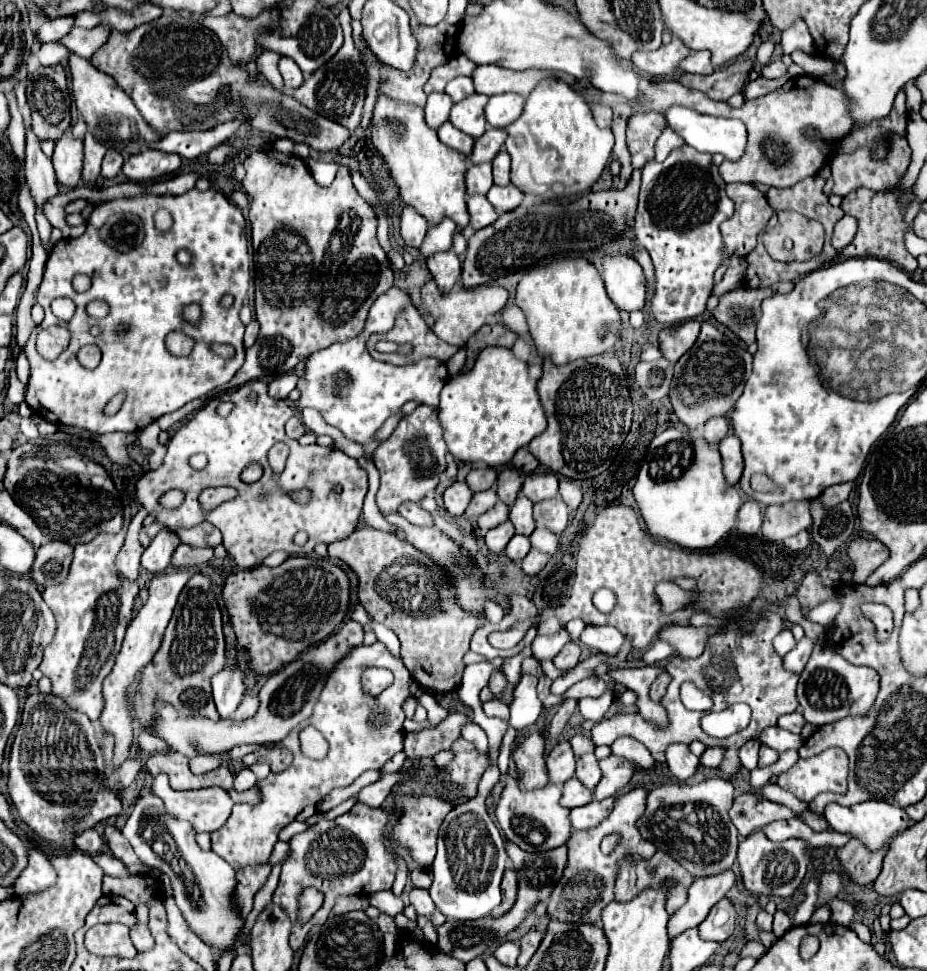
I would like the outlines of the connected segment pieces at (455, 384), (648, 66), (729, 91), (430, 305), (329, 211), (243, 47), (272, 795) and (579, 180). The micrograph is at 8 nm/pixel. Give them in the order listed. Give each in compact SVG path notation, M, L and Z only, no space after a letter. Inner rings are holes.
M487 347L479 353L473 369L469 373L461 373L449 379L441 391L441 405L439 405L439 421L445 427L445 441L449 453L459 461L483 461L489 467L507 465L519 447L529 445L533 437L545 431L547 417L541 407L535 381L527 373L527 363L519 361L511 349L505 347Z
M673 39L657 51L637 51L631 57L631 63L651 77L673 77L685 55L691 55L691 49L687 49L681 39Z
M733 63L721 69L715 69L711 75L689 75L685 73L681 77L681 83L687 87L693 87L697 91L703 91L707 97L715 101L727 101L731 95L743 91L745 77L751 71L751 63Z
M431 279L421 287L421 293L429 313L433 313L435 317L435 325L433 325L435 335L439 335L445 343L451 343L451 345L465 345L469 337L475 335L485 325L485 319L501 311L507 303L507 289L499 285L479 285L471 289L457 285L449 293L443 293L439 291L437 283Z
M263 149L263 151L255 151L251 153L245 163L243 163L247 175L243 179L243 189L245 193L249 195L249 221L251 221L251 227L253 227L253 253L255 253L255 311L257 311L257 321L261 325L261 331L259 331L259 341L255 341L253 347L249 347L245 353L245 363L243 367L237 371L237 375L223 387L219 389L213 389L209 395L215 397L217 393L223 393L227 389L233 389L233 387L239 387L239 385L245 385L249 381L255 381L255 379L261 379L261 377L275 377L275 375L283 375L283 373L289 373L299 361L307 359L311 353L319 351L319 349L325 349L337 341L347 341L351 337L357 337L361 331L363 331L363 325L365 325L365 319L367 319L367 313L369 313L369 307L373 305L373 301L389 291L393 287L393 271L391 271L391 265L389 265L389 259L387 255L383 255L383 249L377 241L377 217L371 209L371 205L367 201L363 201L359 197L359 193L355 191L353 183L351 183L351 177L349 177L349 169L347 167L341 167L333 185L331 187L319 187L309 169L305 167L303 159L299 157L285 157L281 153L277 153L275 149ZM337 231L337 249L327 249L329 247L329 241L331 237L335 235Z
M271 5L255 19L243 19L237 17L235 13L229 13L227 17L205 17L203 23L219 35L221 43L227 47L231 61L241 65L249 61L257 49L257 41L255 41L257 29L269 27L269 23L275 17L277 15L273 15L273 5Z
M383 643L355 647L337 667L331 671L327 685L319 697L313 715L305 725L313 725L327 739L329 753L325 759L314 761L302 754L299 731L291 731L279 745L293 753L293 763L281 771L271 773L265 781L257 783L261 791L261 803L237 803L229 821L215 833L211 833L211 849L231 863L235 869L245 865L257 865L269 859L279 831L295 819L295 815L307 805L319 805L335 787L349 787L365 771L381 769L395 753L403 751L403 703L409 697L411 673L401 659L395 659ZM367 667L385 667L393 673L393 683L387 691L371 697L363 691L361 675Z
M557 77L541 79L525 99L523 115L507 129L505 151L511 155L511 183L523 193L541 199L581 193L589 189L605 169L611 149L613 131L595 125L587 101Z

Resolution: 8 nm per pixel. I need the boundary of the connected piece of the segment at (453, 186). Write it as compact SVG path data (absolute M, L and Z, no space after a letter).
M379 93L371 119L371 141L377 153L383 155L385 163L389 165L391 177L395 179L401 199L407 205L415 207L429 223L439 223L441 219L449 217L459 229L469 225L465 205L467 157L439 141L437 131L425 123L421 107L395 101L385 93Z

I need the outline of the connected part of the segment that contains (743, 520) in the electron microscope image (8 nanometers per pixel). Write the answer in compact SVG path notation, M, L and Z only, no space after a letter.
M749 499L743 503L743 507L739 509L739 523L737 523L737 529L745 535L755 535L763 525L763 507Z

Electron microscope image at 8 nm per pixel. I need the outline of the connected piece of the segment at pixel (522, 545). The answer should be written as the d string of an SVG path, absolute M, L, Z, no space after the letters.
M513 535L513 539L507 543L505 555L509 559L523 559L531 549L531 541L525 535Z

